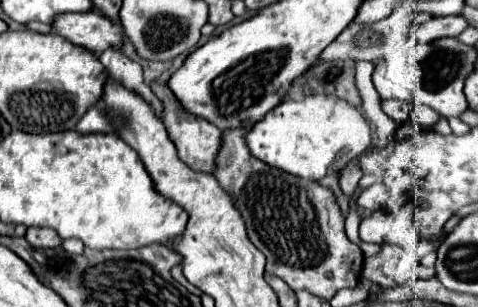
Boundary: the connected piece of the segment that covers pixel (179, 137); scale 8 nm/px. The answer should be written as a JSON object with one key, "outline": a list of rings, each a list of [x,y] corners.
{"outline":[[[152,83],[152,91],[162,99],[164,103],[164,125],[166,125],[166,131],[170,135],[170,139],[174,141],[176,149],[178,149],[178,157],[194,171],[202,171],[202,173],[214,173],[214,161],[216,161],[216,155],[218,155],[218,149],[220,149],[220,143],[222,143],[222,131],[216,129],[214,125],[210,125],[208,121],[204,119],[198,119],[190,113],[186,113],[176,97],[172,95],[172,91],[164,85],[164,83]]]}

